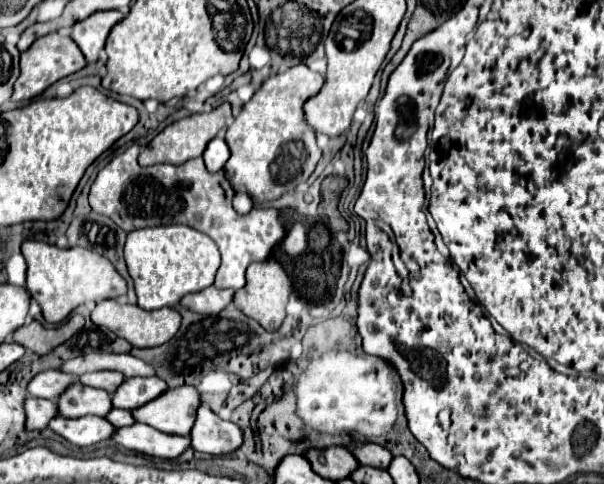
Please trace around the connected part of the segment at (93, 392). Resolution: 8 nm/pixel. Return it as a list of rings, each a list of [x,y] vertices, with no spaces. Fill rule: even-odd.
[[[82,383],[68,387],[58,399],[58,411],[64,417],[84,417],[100,415],[106,417],[112,411],[112,395],[104,389],[94,389]]]

